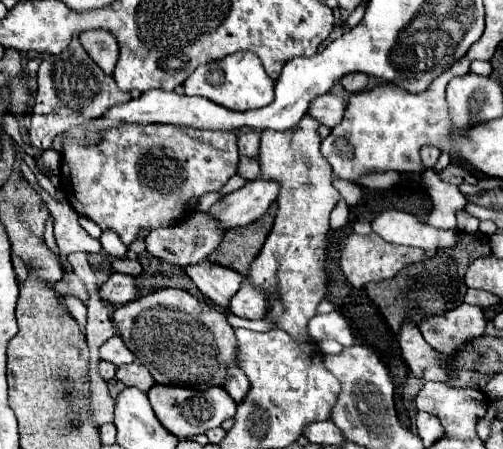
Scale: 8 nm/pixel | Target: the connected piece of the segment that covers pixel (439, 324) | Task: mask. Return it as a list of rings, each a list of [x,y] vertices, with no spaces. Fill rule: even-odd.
[[[460,304],[458,308],[436,316],[434,320],[424,320],[420,332],[424,340],[442,354],[452,354],[458,344],[466,342],[468,338],[482,336],[486,328],[486,320],[482,308]]]

